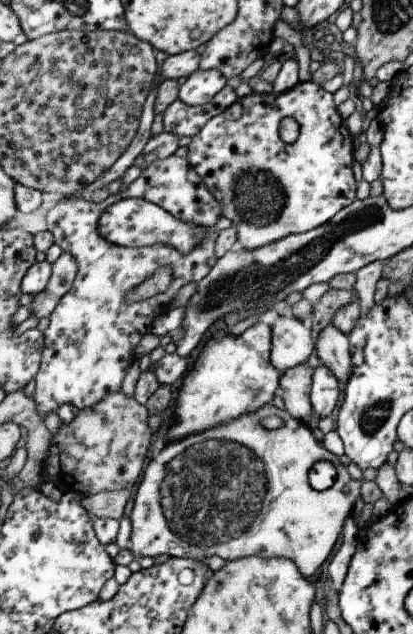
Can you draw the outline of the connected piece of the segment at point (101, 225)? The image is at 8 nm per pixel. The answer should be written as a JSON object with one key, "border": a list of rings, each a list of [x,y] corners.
{"border":[[[125,198],[110,205],[101,215],[98,220],[98,233],[113,245],[121,247],[134,249],[162,243],[174,247],[178,253],[188,253],[202,241],[204,227],[178,221],[170,213],[142,198]]]}

